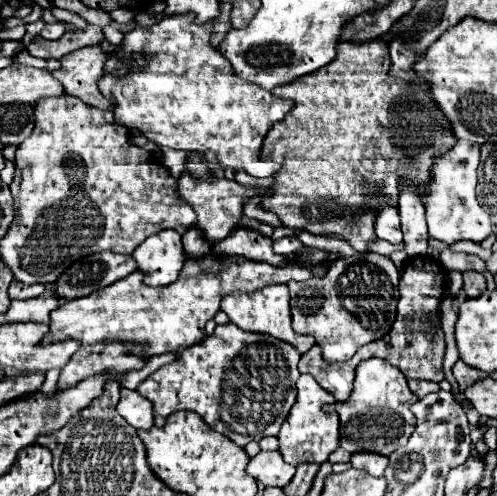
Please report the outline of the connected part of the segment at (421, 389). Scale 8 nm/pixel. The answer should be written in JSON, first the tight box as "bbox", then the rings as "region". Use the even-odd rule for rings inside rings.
{"bbox":[409,378,439,396],"region":[[[411,378],[409,380],[409,388],[419,396],[427,396],[429,392],[437,392],[439,390],[439,384],[437,382],[429,382],[429,380],[417,380],[417,378]]]}

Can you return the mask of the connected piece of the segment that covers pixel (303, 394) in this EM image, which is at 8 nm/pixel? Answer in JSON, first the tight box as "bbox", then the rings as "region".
{"bbox":[279,374,339,466],"region":[[[301,374],[297,380],[297,402],[291,408],[287,420],[281,426],[279,432],[279,452],[283,454],[283,460],[291,466],[297,466],[301,462],[325,462],[329,454],[339,446],[339,416],[335,412],[323,412],[325,404],[333,404],[335,398],[313,380],[309,374]]]}

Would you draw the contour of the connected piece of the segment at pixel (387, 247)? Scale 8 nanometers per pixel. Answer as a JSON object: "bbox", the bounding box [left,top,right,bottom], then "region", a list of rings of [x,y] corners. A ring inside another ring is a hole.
{"bbox":[369,239,405,256],"region":[[[377,239],[371,244],[369,251],[383,256],[390,256],[394,251],[403,250],[404,248],[405,244],[403,242],[399,244],[391,244],[385,240]]]}

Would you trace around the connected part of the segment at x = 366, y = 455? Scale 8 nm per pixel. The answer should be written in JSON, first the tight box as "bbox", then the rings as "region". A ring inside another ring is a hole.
{"bbox":[350,452,389,476],"region":[[[361,452],[361,456],[351,456],[350,463],[353,468],[365,470],[371,476],[383,476],[389,464],[389,458],[381,454],[373,454],[373,452]]]}

